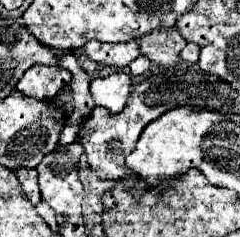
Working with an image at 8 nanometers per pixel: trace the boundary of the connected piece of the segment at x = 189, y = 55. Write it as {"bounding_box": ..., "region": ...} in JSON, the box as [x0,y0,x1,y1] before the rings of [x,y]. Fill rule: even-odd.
{"bounding_box":[180,43,200,63],"region":[[[187,43],[185,48],[180,53],[180,58],[189,63],[195,63],[198,61],[200,53],[200,47],[194,43]]]}

